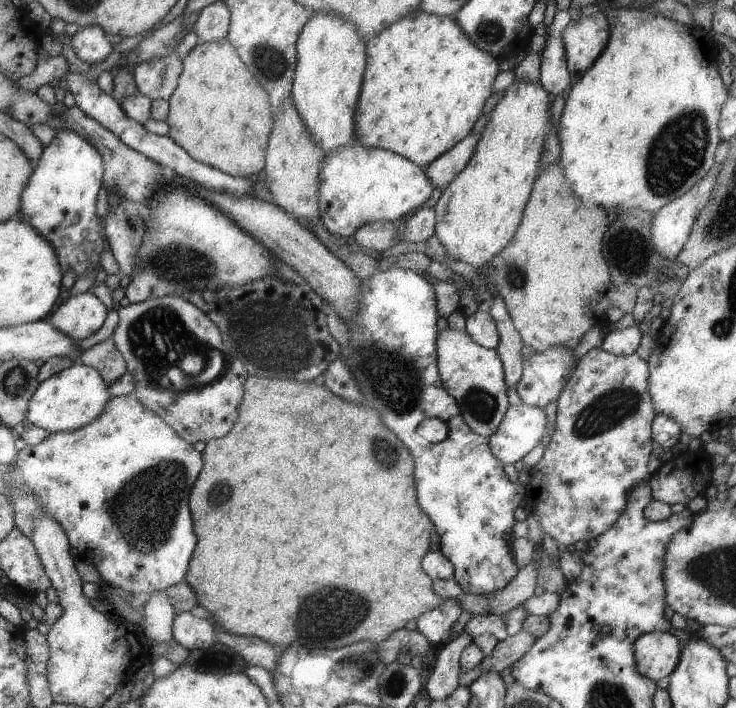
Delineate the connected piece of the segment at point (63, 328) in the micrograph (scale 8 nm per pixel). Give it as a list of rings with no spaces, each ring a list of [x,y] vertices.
[[[89,290],[67,298],[47,316],[59,332],[72,341],[81,340],[101,328],[106,313],[105,306]]]

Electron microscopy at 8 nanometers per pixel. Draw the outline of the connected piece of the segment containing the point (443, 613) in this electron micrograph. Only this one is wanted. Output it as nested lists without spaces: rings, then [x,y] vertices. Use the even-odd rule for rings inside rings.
[[[444,599],[437,608],[430,609],[415,619],[416,630],[427,639],[430,645],[443,646],[454,636],[451,627],[457,622],[461,612],[461,607],[456,600]]]

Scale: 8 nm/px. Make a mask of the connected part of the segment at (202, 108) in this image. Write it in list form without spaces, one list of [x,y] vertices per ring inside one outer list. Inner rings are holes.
[[[226,38],[216,40],[210,43],[199,43],[185,55],[182,59],[182,71],[179,74],[175,88],[168,98],[168,115],[165,120],[168,126],[168,137],[177,145],[183,148],[185,152],[194,160],[207,166],[216,168],[232,177],[248,177],[255,179],[255,175],[264,168],[265,151],[268,148],[268,134],[272,124],[272,108],[267,91],[263,90],[254,76],[247,70],[246,64],[241,62],[236,50],[229,44]]]

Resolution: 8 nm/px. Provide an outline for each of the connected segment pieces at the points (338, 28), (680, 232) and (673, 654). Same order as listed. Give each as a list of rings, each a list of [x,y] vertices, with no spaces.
[[[317,12],[305,22],[305,28],[301,28],[295,48],[296,67],[290,86],[290,97],[312,139],[321,147],[324,154],[347,145],[357,145],[356,120],[353,115],[362,83],[361,74],[364,73],[366,66],[365,52],[363,52],[365,46],[363,46],[363,40],[359,40],[353,24],[343,22],[343,18],[335,14]]]
[[[715,163],[707,171],[707,174],[702,176],[701,180],[698,180],[687,192],[684,192],[677,198],[671,199],[652,215],[652,219],[650,220],[651,240],[653,240],[655,250],[663,258],[669,259],[670,261],[675,260],[677,254],[683,248],[693,222],[695,222],[697,215],[703,210],[703,207],[710,199],[711,191],[716,183],[718,167]]]
[[[667,631],[642,634],[633,648],[637,672],[654,682],[673,672],[682,649],[681,642]]]

